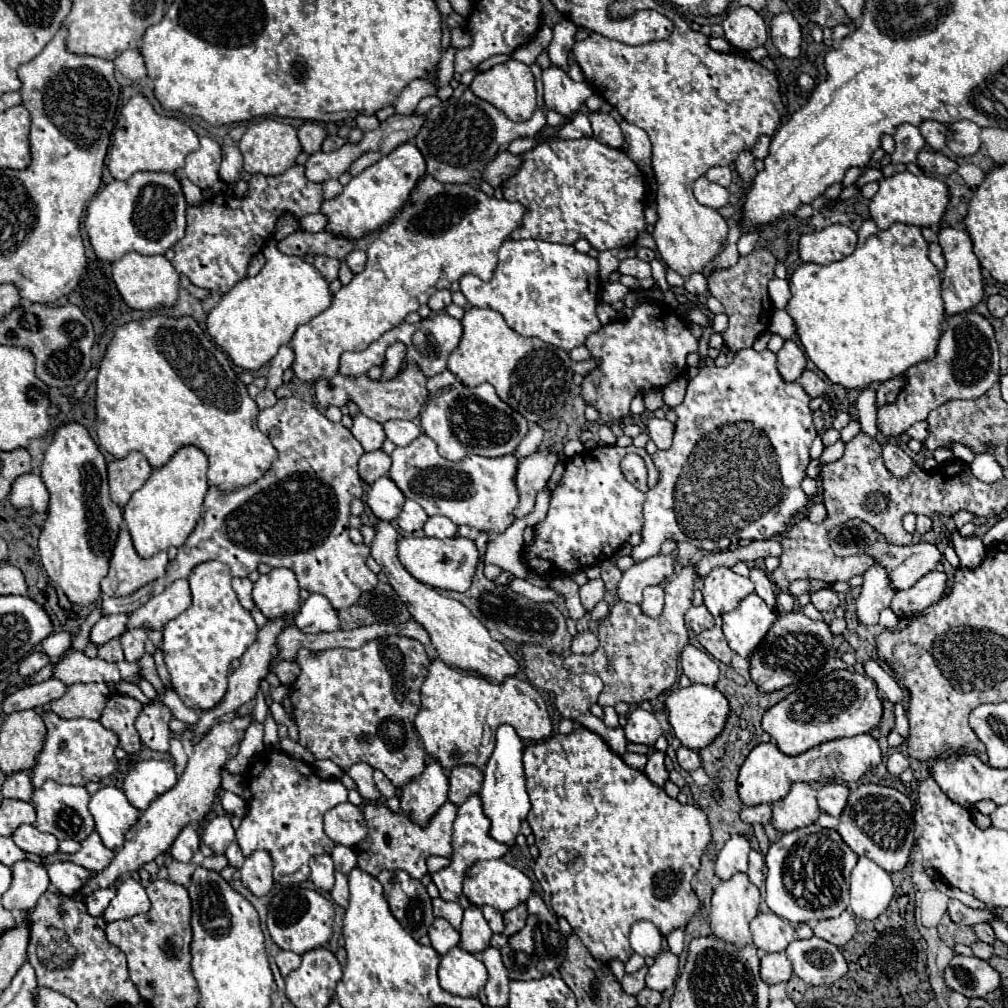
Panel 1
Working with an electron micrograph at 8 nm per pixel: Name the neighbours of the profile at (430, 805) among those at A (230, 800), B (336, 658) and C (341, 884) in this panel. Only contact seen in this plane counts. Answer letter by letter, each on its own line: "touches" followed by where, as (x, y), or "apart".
A: apart
B: touches (415, 776)
C: apart

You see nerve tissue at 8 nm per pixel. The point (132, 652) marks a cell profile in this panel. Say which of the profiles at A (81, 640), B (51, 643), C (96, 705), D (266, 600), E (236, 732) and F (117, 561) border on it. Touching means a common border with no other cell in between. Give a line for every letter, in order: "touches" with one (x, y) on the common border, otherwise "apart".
A: apart
B: apart
C: apart
D: apart
E: apart
F: apart

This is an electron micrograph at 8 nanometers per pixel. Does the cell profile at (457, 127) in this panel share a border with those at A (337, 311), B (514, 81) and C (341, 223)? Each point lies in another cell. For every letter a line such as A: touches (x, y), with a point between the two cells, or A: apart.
A: touches (448, 182)
B: touches (499, 109)
C: touches (421, 155)

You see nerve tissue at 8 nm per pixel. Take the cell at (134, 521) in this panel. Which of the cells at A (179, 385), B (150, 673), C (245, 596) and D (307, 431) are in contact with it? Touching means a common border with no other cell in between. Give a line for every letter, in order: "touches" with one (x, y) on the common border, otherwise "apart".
A: touches (199, 449)
B: apart
C: apart
D: touches (204, 498)

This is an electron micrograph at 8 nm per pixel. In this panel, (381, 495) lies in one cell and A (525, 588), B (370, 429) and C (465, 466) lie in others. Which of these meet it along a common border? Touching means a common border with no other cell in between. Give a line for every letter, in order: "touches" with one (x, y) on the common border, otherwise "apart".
A: apart
B: apart
C: touches (397, 486)

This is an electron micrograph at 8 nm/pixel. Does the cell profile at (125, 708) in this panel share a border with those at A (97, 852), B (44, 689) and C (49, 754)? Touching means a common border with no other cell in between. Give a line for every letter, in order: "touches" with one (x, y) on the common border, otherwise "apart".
A: apart
B: apart
C: touches (111, 731)

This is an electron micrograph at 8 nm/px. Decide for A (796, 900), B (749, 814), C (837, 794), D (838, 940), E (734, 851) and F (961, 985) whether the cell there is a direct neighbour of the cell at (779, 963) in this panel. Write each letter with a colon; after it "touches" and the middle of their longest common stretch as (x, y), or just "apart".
A: apart
B: apart
C: apart
D: apart
E: apart
F: apart

